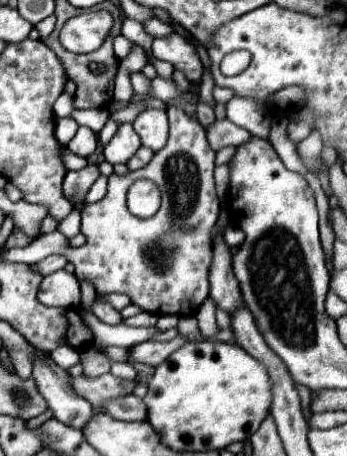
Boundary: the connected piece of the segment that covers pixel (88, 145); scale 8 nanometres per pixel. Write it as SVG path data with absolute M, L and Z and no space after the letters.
M80 126L74 138L68 143L71 152L82 157L92 154L98 146L97 134L86 126Z

